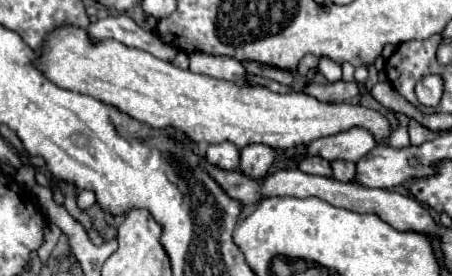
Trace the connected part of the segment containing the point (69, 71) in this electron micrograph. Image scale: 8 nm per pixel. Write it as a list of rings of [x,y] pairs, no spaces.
[[[61,27],[61,29],[55,29],[53,33],[49,33],[49,37],[43,45],[43,51],[39,53],[37,67],[43,71],[43,75],[47,79],[51,79],[55,85],[59,85],[63,89],[91,95],[91,97],[107,103],[107,105],[121,109],[123,113],[135,117],[137,121],[149,123],[151,127],[177,129],[177,131],[185,133],[187,137],[191,137],[199,145],[229,141],[237,149],[243,149],[251,143],[263,143],[263,145],[269,145],[273,149],[291,149],[297,145],[307,145],[319,137],[347,131],[351,127],[363,127],[363,129],[371,131],[377,143],[387,143],[387,139],[391,135],[389,121],[379,111],[367,109],[363,105],[351,105],[351,103],[335,103],[333,105],[333,103],[319,101],[307,93],[295,93],[295,91],[281,95],[281,93],[269,91],[263,85],[239,87],[231,81],[213,79],[207,75],[191,73],[187,69],[179,69],[173,63],[161,61],[147,51],[139,51],[139,49],[127,47],[127,45],[117,43],[117,41],[99,41],[93,45],[89,41],[87,31],[79,29],[79,27]]]

